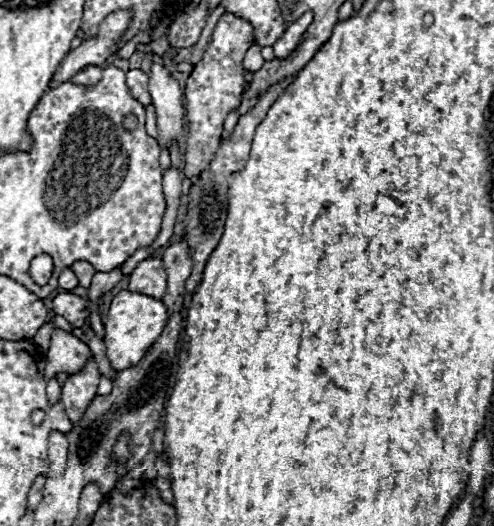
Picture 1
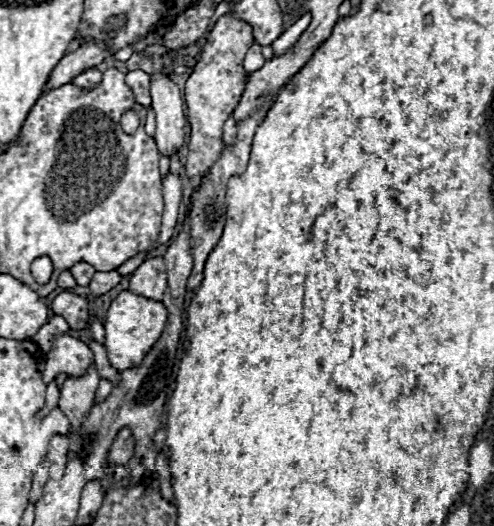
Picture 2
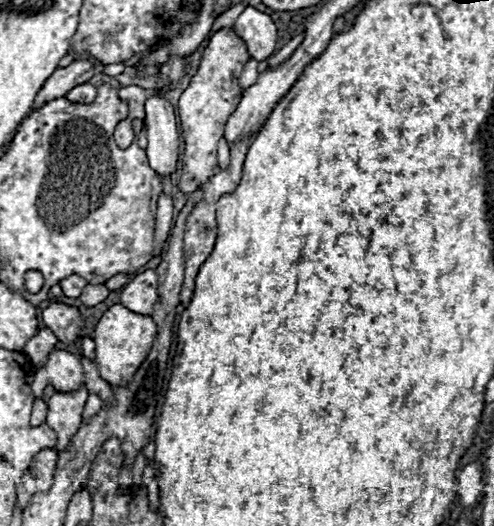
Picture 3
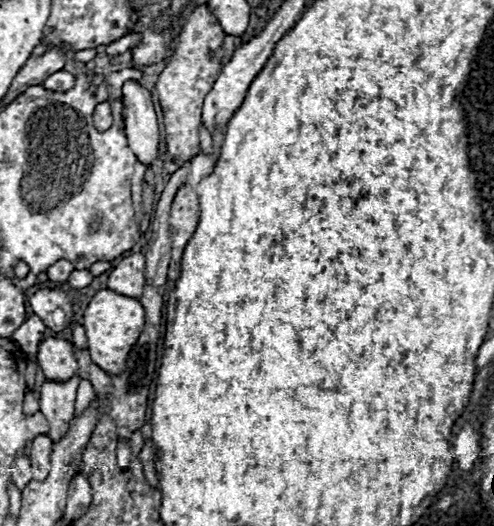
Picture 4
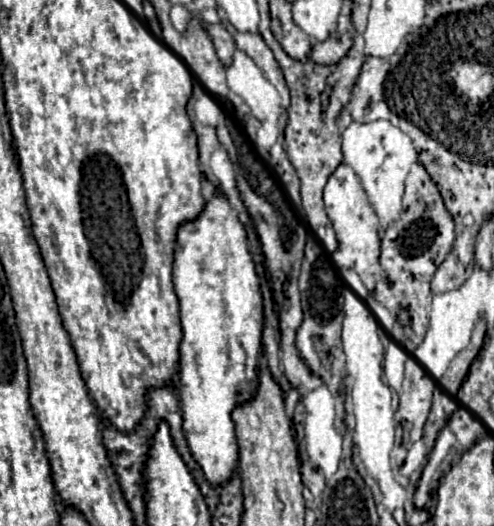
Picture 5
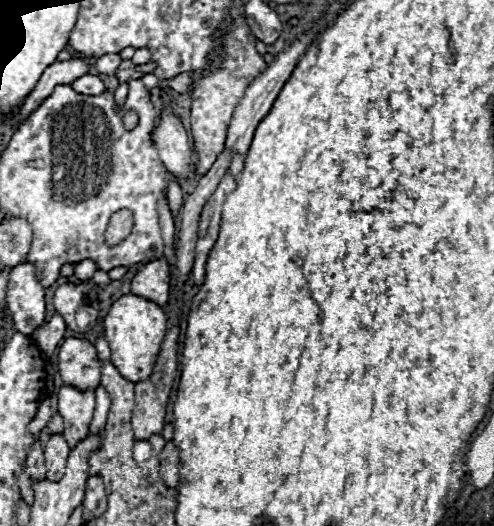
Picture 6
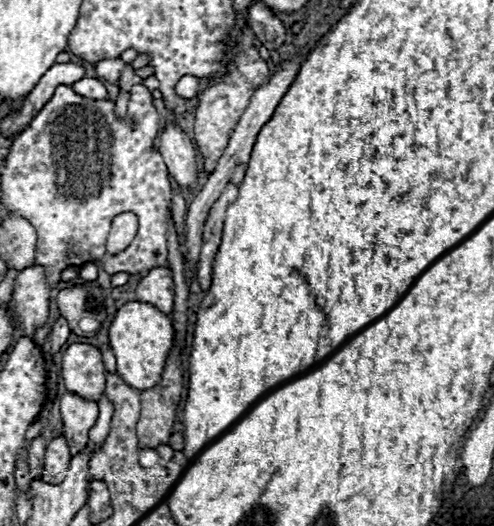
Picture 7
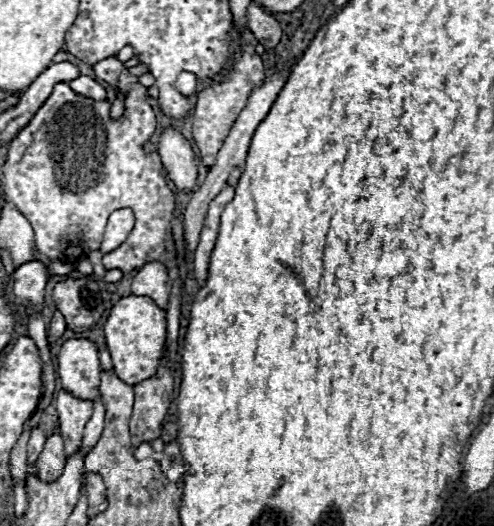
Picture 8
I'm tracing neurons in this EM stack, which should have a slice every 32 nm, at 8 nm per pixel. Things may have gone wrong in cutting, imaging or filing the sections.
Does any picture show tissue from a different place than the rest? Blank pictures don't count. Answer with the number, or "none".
5

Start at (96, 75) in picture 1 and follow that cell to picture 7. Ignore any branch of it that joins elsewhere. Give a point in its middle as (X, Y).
(91, 88)

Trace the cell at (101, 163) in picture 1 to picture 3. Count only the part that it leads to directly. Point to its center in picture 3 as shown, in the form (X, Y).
(65, 199)

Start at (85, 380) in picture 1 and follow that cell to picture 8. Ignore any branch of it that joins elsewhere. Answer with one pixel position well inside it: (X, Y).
(75, 413)

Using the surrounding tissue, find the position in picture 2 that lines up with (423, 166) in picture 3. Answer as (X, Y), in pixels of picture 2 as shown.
(430, 147)

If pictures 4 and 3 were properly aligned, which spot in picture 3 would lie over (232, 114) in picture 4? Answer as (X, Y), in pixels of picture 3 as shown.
(253, 137)

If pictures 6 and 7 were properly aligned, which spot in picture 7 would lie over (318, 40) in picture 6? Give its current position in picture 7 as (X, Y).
(322, 44)

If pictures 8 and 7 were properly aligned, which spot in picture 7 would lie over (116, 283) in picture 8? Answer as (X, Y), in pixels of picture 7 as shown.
(120, 288)

